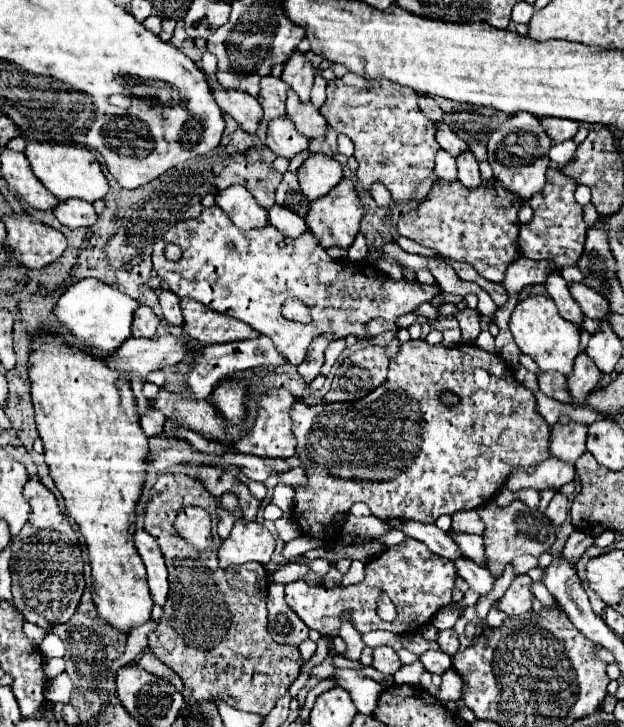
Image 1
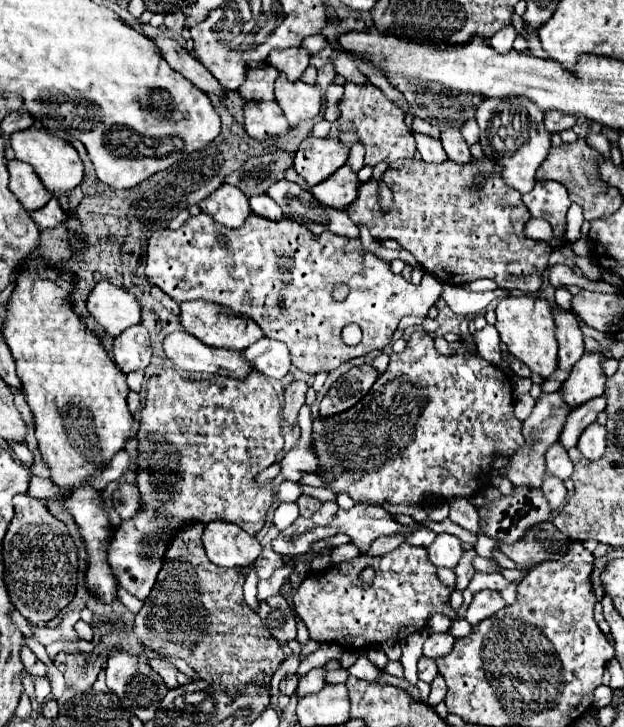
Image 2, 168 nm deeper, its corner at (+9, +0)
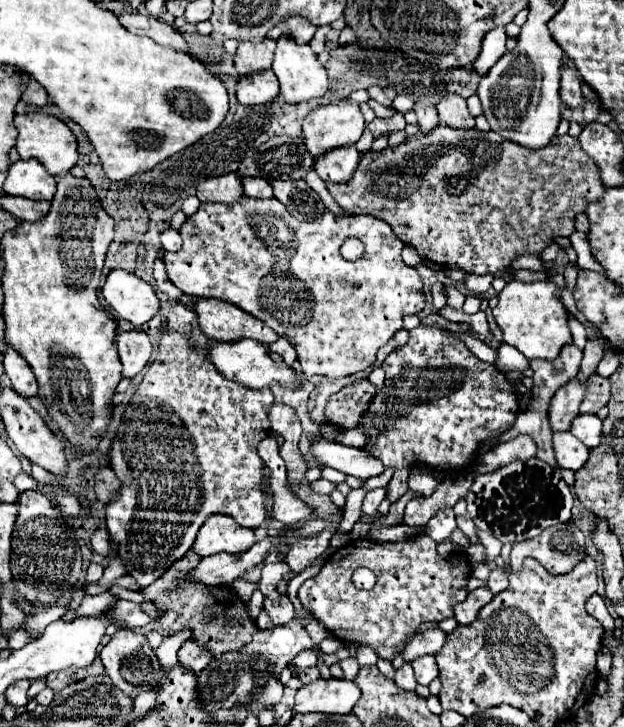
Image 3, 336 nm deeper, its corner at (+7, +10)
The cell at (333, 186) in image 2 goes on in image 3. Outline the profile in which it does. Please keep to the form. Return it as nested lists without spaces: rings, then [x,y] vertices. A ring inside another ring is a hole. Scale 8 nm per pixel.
[[[345,145],[345,149],[335,149],[333,153],[325,153],[321,161],[315,161],[317,175],[327,183],[345,183],[353,177],[357,169],[359,153],[355,145]]]

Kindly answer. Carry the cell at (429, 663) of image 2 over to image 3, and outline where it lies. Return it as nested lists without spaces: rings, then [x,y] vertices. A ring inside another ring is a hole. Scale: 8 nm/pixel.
[[[435,655],[417,657],[411,665],[413,665],[413,671],[415,671],[415,679],[421,685],[429,685],[433,679],[439,677],[439,667],[437,667],[437,661],[435,661]]]

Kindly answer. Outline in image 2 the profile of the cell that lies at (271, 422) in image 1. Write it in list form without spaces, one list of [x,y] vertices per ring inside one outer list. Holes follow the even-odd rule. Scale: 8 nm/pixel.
[[[161,369],[147,381],[147,399],[141,409],[141,423],[135,435],[137,459],[135,459],[135,485],[143,499],[143,511],[153,513],[151,519],[143,519],[143,511],[127,521],[121,521],[113,533],[107,549],[107,561],[121,587],[131,591],[137,599],[145,599],[157,579],[163,565],[167,543],[177,533],[177,525],[185,523],[209,523],[215,519],[237,523],[245,533],[257,535],[265,521],[267,511],[273,505],[273,485],[257,483],[257,475],[275,463],[283,449],[281,437],[281,401],[267,377],[253,373],[245,381],[229,377],[195,379],[177,373],[175,369]]]

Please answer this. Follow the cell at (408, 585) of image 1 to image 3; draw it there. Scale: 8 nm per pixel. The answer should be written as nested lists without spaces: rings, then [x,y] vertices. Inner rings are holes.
[[[425,533],[401,543],[379,543],[371,539],[349,541],[329,557],[315,577],[301,585],[301,603],[341,641],[371,645],[379,657],[393,659],[397,647],[403,645],[423,621],[453,617],[455,605],[467,599],[465,585],[471,567],[463,551],[455,551],[453,555],[463,555],[463,565],[439,557],[437,543]],[[359,567],[375,573],[377,583],[371,591],[353,585],[351,575]]]

